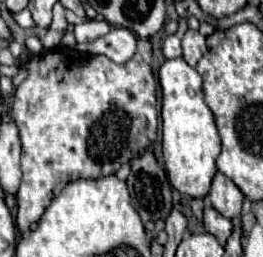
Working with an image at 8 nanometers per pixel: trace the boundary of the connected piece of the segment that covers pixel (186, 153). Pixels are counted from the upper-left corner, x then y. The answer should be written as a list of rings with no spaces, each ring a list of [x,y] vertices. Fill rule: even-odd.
[[[169,59],[159,69],[159,83],[163,89],[163,159],[169,183],[183,195],[203,199],[209,195],[213,175],[217,173],[215,163],[221,153],[221,139],[213,113],[203,101],[201,77],[185,59]]]

